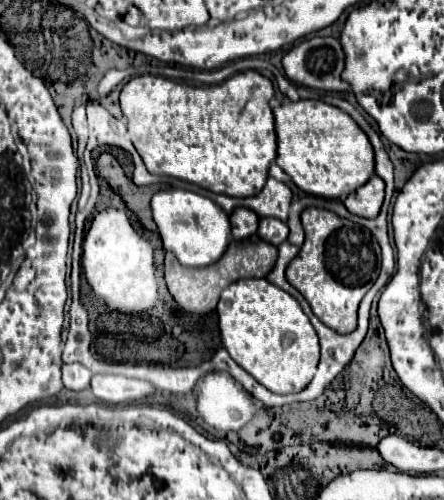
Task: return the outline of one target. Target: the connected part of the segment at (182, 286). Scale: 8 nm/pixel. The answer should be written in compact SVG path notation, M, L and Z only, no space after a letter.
M253 235L249 239L241 239L241 241L231 241L225 255L209 265L209 267L201 267L201 269L189 269L183 267L181 263L177 263L173 253L165 255L165 281L167 281L167 289L173 295L173 299L177 301L179 307L183 307L189 313L209 313L217 307L219 297L223 293L225 287L229 287L231 283L239 281L239 279L247 279L247 277L267 277L269 271L273 269L277 261L277 247L273 247L271 243L265 243L259 235Z

